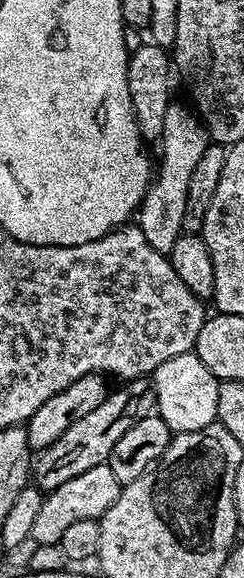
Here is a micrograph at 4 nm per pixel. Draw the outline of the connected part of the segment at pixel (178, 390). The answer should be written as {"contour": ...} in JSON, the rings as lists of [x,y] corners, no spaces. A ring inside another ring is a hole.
{"contour":[[[196,351],[167,358],[163,366],[153,371],[151,379],[157,395],[156,415],[167,422],[170,433],[203,430],[203,426],[217,420],[219,381],[215,374],[211,374],[211,370],[207,370],[207,366],[203,366]]]}

